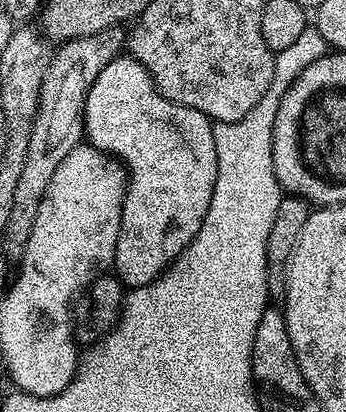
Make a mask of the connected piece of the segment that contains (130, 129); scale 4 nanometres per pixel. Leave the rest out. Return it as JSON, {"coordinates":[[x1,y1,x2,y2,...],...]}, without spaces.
{"coordinates":[[124,54,108,59,97,74,85,98,83,130,86,143,115,157,129,170,113,272,128,289,140,288,157,279,189,248,197,230,201,230,201,222,209,210,213,186,217,182,217,146,213,146,213,121,201,114,201,110,193,110,162,96,145,66,141,66,134,56]]}

